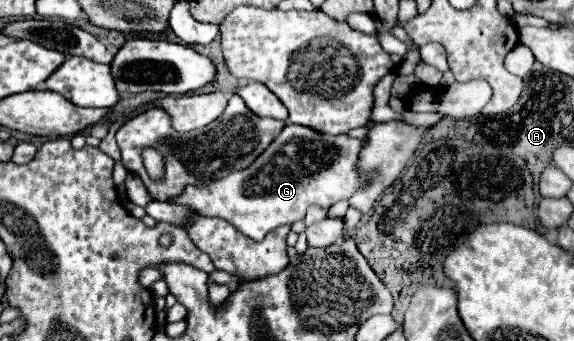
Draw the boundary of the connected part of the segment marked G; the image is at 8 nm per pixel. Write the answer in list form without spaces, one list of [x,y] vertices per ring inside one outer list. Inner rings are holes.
[[[287,124],[281,130],[281,134],[277,136],[277,140],[273,140],[273,144],[269,144],[269,148],[249,168],[245,168],[241,172],[233,172],[233,174],[229,174],[221,180],[215,180],[207,186],[201,186],[201,188],[187,186],[179,196],[169,198],[169,202],[187,206],[189,210],[197,212],[199,216],[223,218],[223,220],[231,222],[241,234],[245,234],[253,240],[261,240],[273,228],[303,220],[305,210],[311,204],[319,204],[319,206],[327,208],[339,200],[349,200],[349,196],[353,196],[365,184],[361,178],[357,178],[357,168],[355,168],[361,148],[363,148],[363,140],[355,140],[345,134],[339,134],[339,136],[319,134],[305,126]]]

